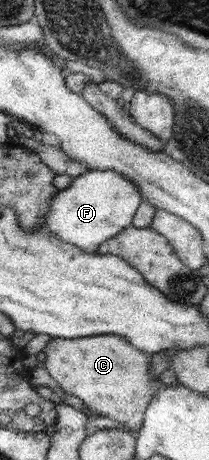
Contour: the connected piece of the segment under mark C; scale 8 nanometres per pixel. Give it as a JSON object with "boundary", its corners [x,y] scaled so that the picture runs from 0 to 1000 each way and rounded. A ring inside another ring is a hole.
{"boundary":[[[550,728],[239,735],[196,763],[215,776],[211,802],[297,852],[373,863],[469,904],[584,920],[636,943],[679,928],[703,883],[770,839],[718,817],[718,770],[656,761],[603,737]]]}

